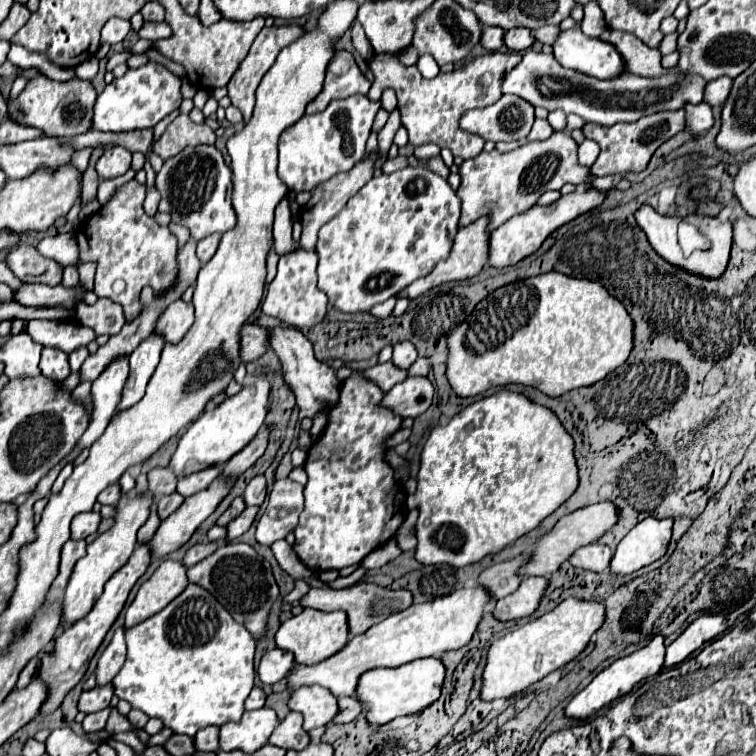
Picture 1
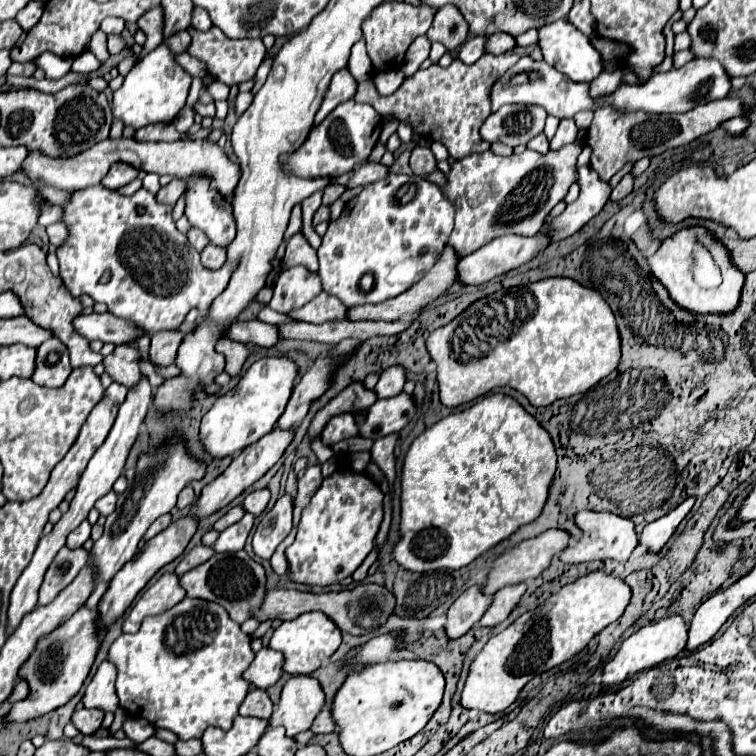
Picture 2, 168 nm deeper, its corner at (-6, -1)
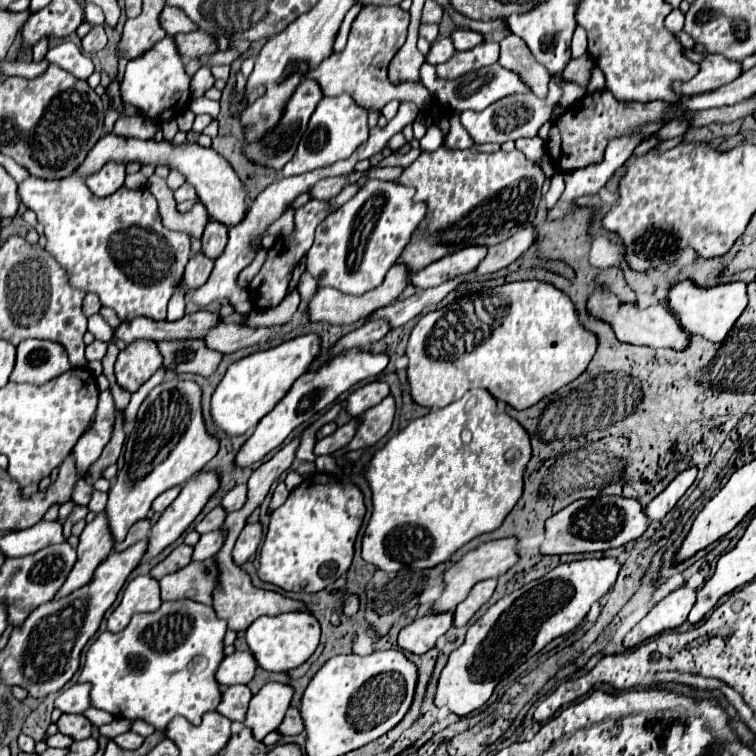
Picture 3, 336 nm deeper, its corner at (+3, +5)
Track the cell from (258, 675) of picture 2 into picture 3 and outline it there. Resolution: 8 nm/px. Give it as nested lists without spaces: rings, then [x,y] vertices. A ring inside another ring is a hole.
[[[236,651],[222,659],[214,677],[220,685],[230,687],[238,683],[248,683],[254,677],[254,671],[256,671],[254,657],[250,657],[248,651]]]

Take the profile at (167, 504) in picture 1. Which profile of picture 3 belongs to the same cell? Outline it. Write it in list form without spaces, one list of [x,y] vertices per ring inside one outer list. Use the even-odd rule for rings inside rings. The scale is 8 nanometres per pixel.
[[[142,519],[142,521],[138,521],[138,523],[134,523],[134,525],[130,527],[130,531],[128,531],[128,535],[126,535],[126,539],[124,539],[122,543],[116,543],[116,545],[114,545],[114,551],[124,551],[124,549],[128,549],[130,545],[134,545],[136,541],[146,539],[148,535],[150,535],[150,521],[148,521],[148,519]]]

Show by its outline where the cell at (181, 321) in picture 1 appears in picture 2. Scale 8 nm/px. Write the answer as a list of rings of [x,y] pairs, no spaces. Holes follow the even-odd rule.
[[[163,329],[151,337],[149,355],[157,365],[171,365],[175,361],[177,349],[183,341],[181,329]]]

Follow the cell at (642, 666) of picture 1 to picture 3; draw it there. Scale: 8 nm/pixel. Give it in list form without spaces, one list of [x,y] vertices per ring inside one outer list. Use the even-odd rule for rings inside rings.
[[[684,585],[670,595],[666,595],[660,603],[656,603],[650,613],[634,625],[632,631],[624,637],[624,647],[634,647],[650,637],[656,637],[662,631],[670,631],[680,627],[686,619],[696,601],[696,589]]]

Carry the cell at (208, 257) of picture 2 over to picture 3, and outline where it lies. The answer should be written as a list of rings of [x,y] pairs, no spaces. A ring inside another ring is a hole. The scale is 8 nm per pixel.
[[[202,253],[192,255],[186,265],[186,271],[184,271],[184,285],[188,289],[202,287],[210,277],[212,267],[214,267],[214,261],[210,261],[208,257],[202,257]]]

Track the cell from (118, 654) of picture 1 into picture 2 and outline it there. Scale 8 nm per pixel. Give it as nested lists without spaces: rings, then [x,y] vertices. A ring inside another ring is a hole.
[[[105,659],[85,689],[85,707],[99,707],[103,711],[115,711],[119,707],[119,699],[115,695],[115,675],[117,667]]]

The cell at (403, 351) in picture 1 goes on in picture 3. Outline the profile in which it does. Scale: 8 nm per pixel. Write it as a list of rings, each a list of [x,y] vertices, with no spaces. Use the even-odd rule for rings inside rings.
[[[368,383],[360,389],[356,389],[348,399],[346,399],[346,413],[350,417],[356,417],[360,413],[364,413],[366,409],[372,409],[374,405],[378,405],[384,397],[388,395],[388,385],[386,383]]]

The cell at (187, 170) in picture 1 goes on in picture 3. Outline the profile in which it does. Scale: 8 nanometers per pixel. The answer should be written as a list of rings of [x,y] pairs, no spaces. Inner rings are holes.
[[[210,221],[202,235],[202,253],[214,261],[222,255],[226,241],[228,241],[228,227],[224,227],[218,221]]]

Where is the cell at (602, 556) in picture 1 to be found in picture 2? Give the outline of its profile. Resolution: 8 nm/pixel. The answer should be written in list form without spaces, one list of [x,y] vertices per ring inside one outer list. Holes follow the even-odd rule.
[[[581,511],[575,521],[583,521],[583,539],[579,539],[577,543],[569,545],[567,551],[563,551],[559,555],[559,559],[563,563],[589,563],[589,561],[605,561],[605,559],[613,559],[613,561],[625,561],[631,551],[637,547],[637,533],[633,529],[631,519],[627,517],[619,517],[613,513],[595,513],[595,511]]]

